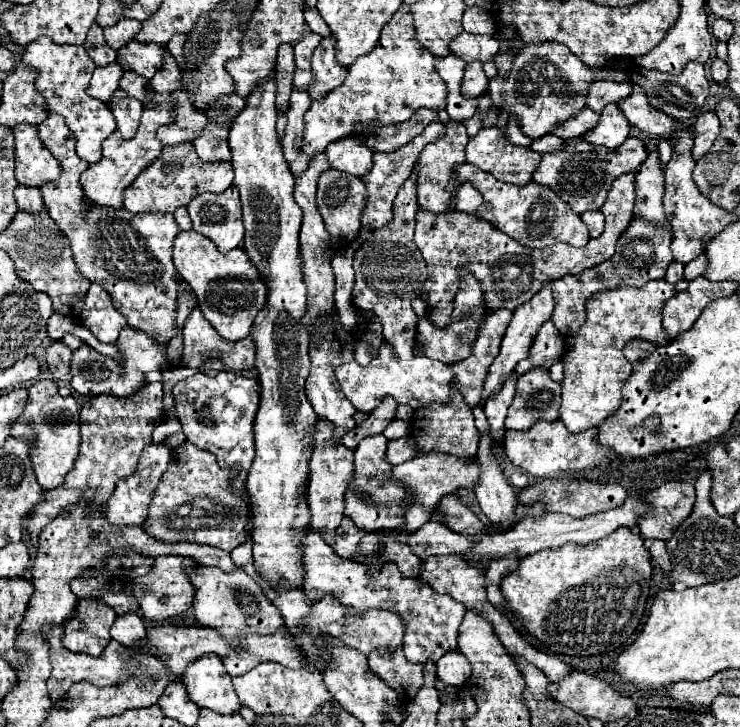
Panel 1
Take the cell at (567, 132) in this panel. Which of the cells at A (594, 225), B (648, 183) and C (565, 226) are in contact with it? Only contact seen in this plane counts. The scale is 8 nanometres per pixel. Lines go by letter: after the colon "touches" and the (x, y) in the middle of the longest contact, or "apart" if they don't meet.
A: apart
B: apart
C: apart

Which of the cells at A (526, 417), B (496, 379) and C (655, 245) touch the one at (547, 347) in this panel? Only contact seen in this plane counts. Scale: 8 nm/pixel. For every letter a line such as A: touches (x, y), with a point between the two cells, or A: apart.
A: touches (533, 367)
B: touches (530, 345)
C: touches (558, 330)

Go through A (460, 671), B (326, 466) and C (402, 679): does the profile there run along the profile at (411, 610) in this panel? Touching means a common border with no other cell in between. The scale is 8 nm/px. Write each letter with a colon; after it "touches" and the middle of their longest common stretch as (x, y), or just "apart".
A: touches (446, 652)
B: touches (321, 538)
C: touches (407, 658)

